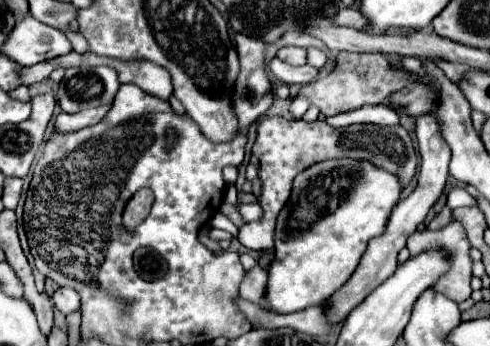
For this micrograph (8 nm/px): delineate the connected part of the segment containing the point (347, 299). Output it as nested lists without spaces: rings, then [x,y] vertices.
[[[421,115],[417,117],[417,141],[419,141],[419,153],[421,153],[421,171],[419,171],[419,183],[415,187],[415,191],[399,201],[395,205],[395,209],[391,211],[389,215],[389,221],[387,221],[387,227],[383,231],[383,235],[375,237],[369,241],[367,245],[367,251],[359,263],[359,267],[355,269],[355,273],[349,277],[349,281],[331,295],[331,303],[335,303],[335,311],[331,311],[331,319],[335,319],[337,323],[341,323],[345,319],[345,315],[357,307],[373,289],[377,289],[383,281],[387,281],[395,269],[397,269],[397,253],[405,247],[405,241],[411,233],[415,233],[417,225],[421,225],[425,221],[425,215],[427,211],[435,205],[435,201],[441,197],[443,189],[445,189],[445,183],[447,183],[447,177],[449,177],[449,171],[447,171],[447,165],[449,165],[449,159],[451,159],[451,149],[447,143],[443,143],[443,137],[441,137],[441,131],[439,131],[439,123],[433,115]]]

